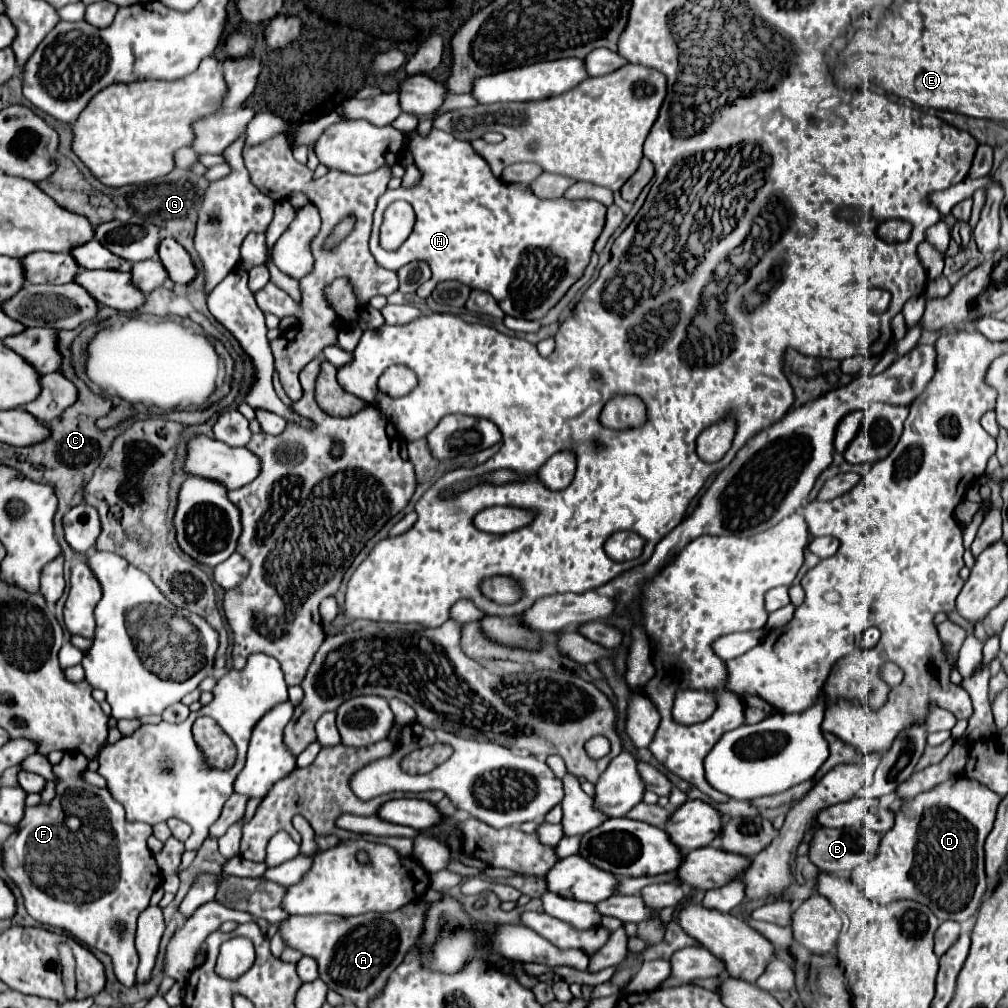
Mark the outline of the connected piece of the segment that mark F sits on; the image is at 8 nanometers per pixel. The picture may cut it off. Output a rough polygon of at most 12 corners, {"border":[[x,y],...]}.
{"border":[[54,765],[4,869],[26,911],[134,985],[136,919],[162,885],[152,827]]}

